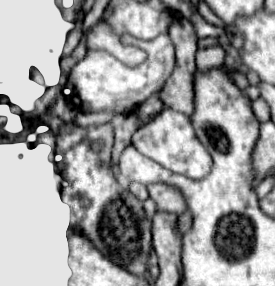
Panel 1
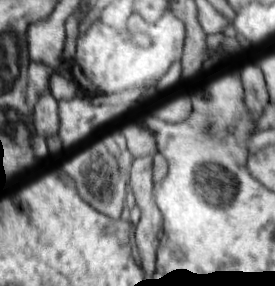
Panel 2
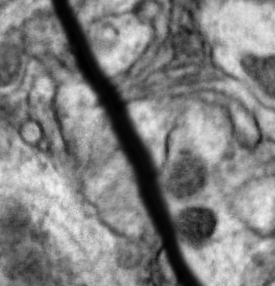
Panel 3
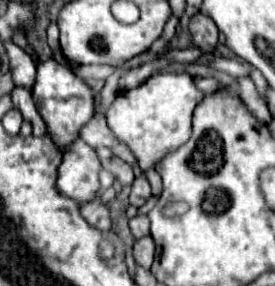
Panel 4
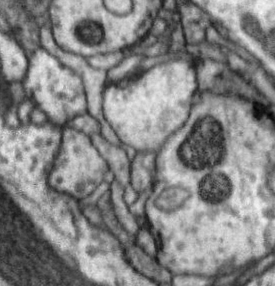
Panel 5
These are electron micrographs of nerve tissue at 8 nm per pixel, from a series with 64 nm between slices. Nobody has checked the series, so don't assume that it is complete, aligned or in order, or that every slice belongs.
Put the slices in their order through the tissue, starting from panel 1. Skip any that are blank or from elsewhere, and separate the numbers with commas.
1, 2, 3, 4, 5

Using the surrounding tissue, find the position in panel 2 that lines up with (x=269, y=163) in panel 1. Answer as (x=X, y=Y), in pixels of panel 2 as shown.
(x=253, y=119)

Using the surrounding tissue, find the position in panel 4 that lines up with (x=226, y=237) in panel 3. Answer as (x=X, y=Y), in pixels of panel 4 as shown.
(x=244, y=216)

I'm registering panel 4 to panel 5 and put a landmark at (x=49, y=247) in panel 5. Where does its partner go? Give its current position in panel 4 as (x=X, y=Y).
(x=48, y=254)

